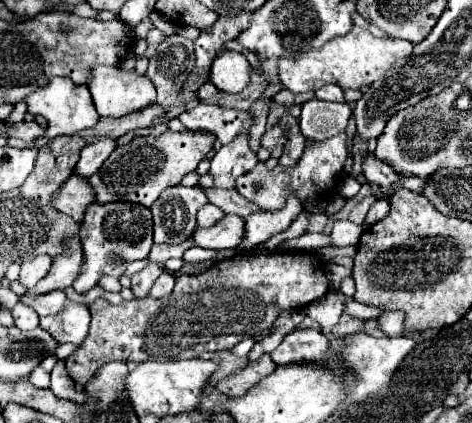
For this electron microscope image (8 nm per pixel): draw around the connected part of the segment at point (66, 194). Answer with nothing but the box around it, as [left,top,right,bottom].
[52,177,94,221]

